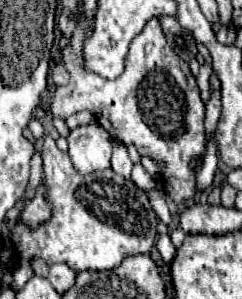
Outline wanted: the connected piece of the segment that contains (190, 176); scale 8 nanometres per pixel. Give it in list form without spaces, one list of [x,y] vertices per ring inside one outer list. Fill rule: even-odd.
[[[150,19],[146,23],[146,27],[132,39],[128,55],[126,55],[126,67],[124,73],[114,79],[100,79],[94,73],[90,73],[84,67],[84,41],[92,35],[92,25],[88,21],[80,21],[74,29],[74,35],[70,39],[70,43],[62,49],[62,59],[64,65],[68,69],[70,81],[62,87],[56,87],[56,91],[48,97],[44,97],[38,103],[38,109],[52,113],[54,117],[62,117],[68,119],[70,115],[78,113],[78,111],[90,111],[96,121],[118,141],[122,141],[124,145],[134,145],[138,149],[140,155],[146,155],[154,161],[162,161],[164,163],[164,171],[162,171],[162,185],[166,195],[174,201],[174,203],[182,203],[188,199],[194,199],[196,195],[200,195],[200,191],[196,189],[196,177],[200,169],[192,169],[192,161],[200,161],[202,167],[202,155],[204,155],[204,147],[206,147],[206,131],[204,131],[204,101],[200,97],[200,89],[196,85],[196,79],[188,67],[188,63],[184,59],[180,59],[172,47],[166,43],[166,37],[160,29],[158,19]]]

